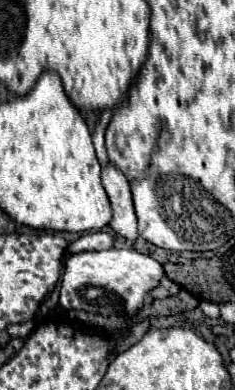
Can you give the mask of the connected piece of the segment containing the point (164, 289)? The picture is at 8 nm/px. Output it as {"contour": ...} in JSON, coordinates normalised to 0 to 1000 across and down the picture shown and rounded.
{"contour":[[[694,710],[694,721],[677,726],[677,736],[668,736],[660,746],[643,746],[643,762],[677,762],[677,767],[694,767],[694,762],[745,756],[745,746],[753,746],[753,731],[728,726],[711,710]]]}

